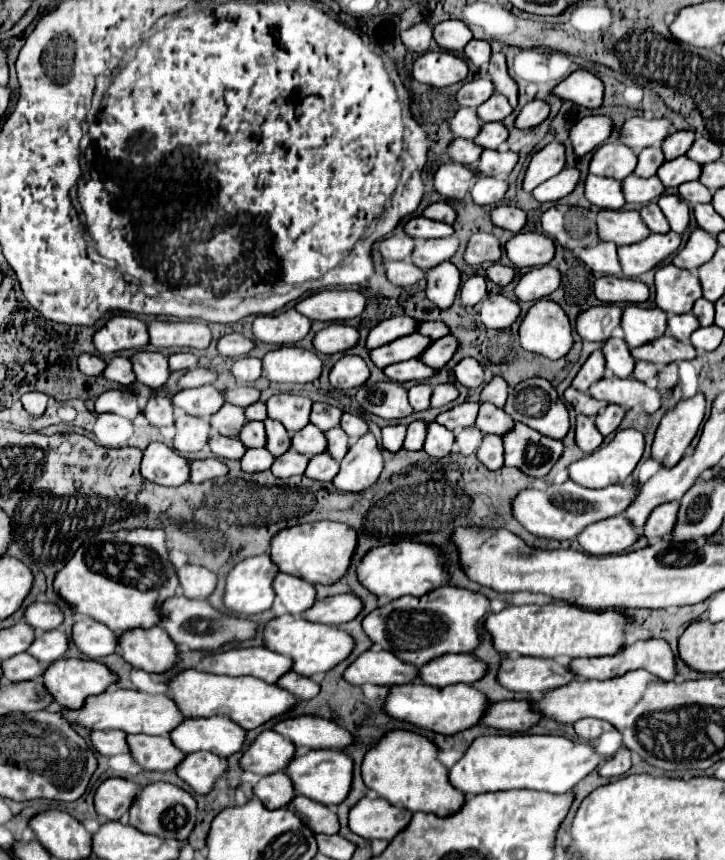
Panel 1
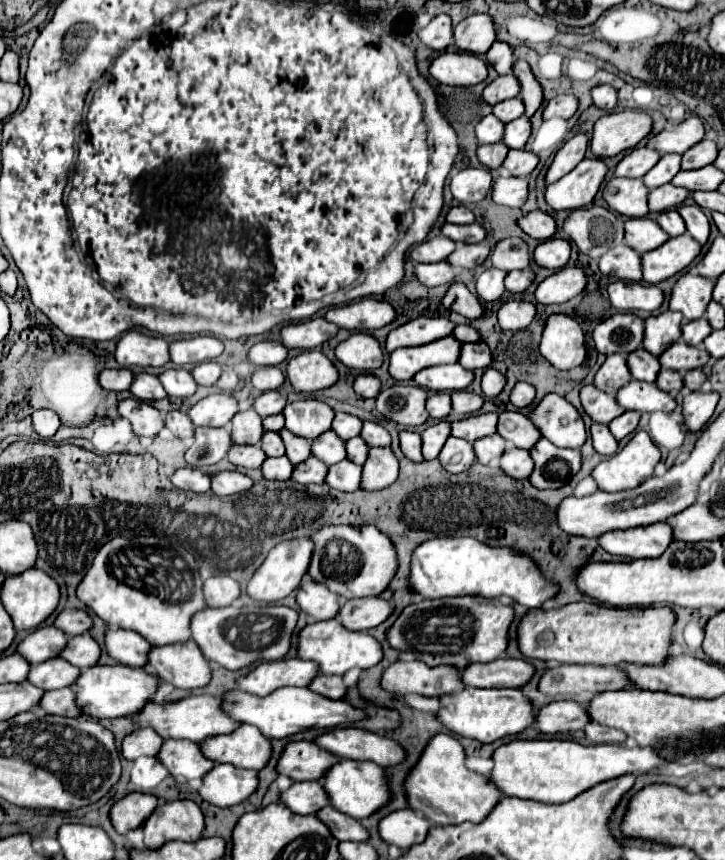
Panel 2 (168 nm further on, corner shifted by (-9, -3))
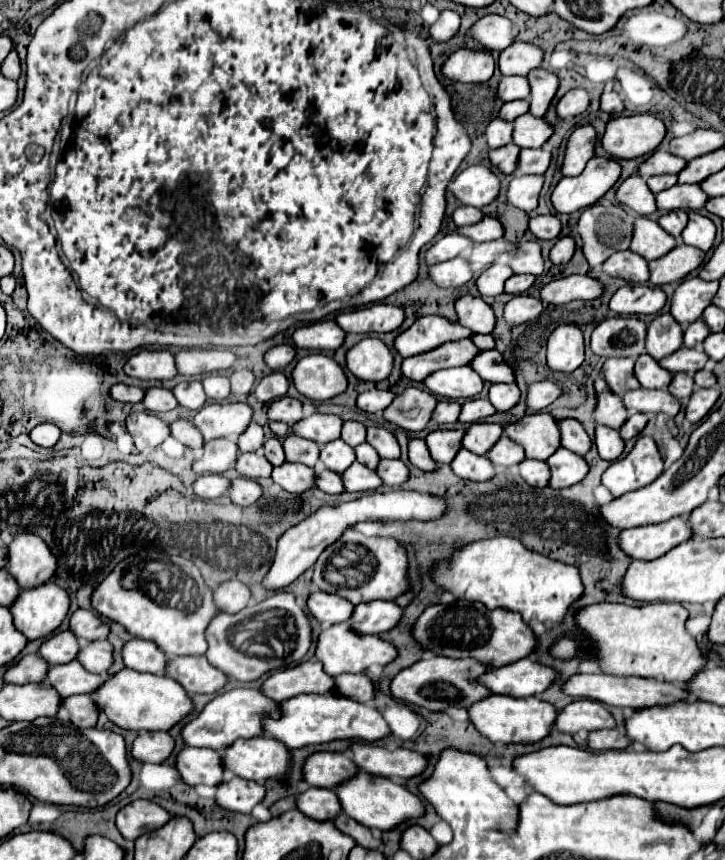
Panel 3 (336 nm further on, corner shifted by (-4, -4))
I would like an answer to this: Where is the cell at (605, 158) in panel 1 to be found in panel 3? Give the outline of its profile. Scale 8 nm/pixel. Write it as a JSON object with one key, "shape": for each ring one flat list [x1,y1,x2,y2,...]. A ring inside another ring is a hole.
{"shape":[[655,150,647,162,641,164,639,168,639,174,643,178,649,178,649,176,657,176,657,174,677,174,681,172,683,168,687,166,687,162,679,156,673,156,669,152,663,152,663,150]]}

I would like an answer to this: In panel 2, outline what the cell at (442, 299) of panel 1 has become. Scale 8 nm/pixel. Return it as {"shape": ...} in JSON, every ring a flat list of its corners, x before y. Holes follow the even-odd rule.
{"shape":[[452,283,442,299,442,305,468,319,478,319,478,315,482,315,484,311,480,299,474,297,464,283]]}

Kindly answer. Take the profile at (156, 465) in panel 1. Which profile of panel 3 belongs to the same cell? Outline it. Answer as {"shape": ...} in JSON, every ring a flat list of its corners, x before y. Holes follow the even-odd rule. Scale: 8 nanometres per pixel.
{"shape":[[209,474,209,476,201,476,195,484,193,490,199,498,209,498,215,500,223,494,227,494,231,488,231,480,227,480,225,476,217,476,217,474]]}

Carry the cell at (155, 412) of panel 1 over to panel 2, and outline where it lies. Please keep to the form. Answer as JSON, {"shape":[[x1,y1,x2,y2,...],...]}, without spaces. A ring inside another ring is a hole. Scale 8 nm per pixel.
{"shape":[[180,409,168,411,166,413,166,427,176,435,176,437,190,437,194,435,194,423,190,421,190,417,186,413,182,413]]}

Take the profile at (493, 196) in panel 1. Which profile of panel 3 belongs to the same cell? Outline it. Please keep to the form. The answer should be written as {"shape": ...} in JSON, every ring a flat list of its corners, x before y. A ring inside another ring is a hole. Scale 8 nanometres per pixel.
{"shape":[[523,174,523,176,515,176,509,184,509,190,507,190,509,202,525,212,533,212,539,206,539,194,541,194,544,182,543,175]]}

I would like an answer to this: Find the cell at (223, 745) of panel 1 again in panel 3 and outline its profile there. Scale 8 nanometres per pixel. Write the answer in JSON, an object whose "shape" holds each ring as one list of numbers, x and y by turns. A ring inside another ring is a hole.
{"shape":[[259,736,253,740,237,740,233,748,225,750,223,764,235,776,245,780,283,780,285,774,291,772,291,754,279,740,271,736]]}

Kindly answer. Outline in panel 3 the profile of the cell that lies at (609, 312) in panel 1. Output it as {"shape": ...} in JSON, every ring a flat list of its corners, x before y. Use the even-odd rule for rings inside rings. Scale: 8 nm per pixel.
{"shape":[[635,316,607,318,591,334,591,350,597,356,627,356,637,360,645,354,647,324]]}

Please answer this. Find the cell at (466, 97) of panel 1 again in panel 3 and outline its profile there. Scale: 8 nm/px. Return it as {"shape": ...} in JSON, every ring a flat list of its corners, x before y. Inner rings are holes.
{"shape":[[503,76,503,78,501,78,501,84,499,84,499,96,501,96,503,102,527,98,529,92,531,92,529,80,525,80,523,76]]}

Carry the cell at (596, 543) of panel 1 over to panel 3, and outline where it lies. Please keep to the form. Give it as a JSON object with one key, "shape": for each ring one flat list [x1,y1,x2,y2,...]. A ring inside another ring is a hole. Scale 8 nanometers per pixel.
{"shape":[[673,518,661,524,647,524,627,528,621,532,621,548,635,560,655,560,667,554,671,548,689,540,693,530,687,518]]}

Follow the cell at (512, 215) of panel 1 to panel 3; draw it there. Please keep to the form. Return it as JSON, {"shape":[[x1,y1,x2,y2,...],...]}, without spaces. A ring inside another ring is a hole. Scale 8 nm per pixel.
{"shape":[[533,216,529,220,529,230,539,240,555,240,561,232,561,222,557,216]]}

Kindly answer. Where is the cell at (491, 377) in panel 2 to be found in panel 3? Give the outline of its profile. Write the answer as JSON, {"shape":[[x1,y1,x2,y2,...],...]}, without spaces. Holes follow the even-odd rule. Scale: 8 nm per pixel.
{"shape":[[493,384,489,390,489,402,499,410,511,410,521,398,521,390,517,384]]}

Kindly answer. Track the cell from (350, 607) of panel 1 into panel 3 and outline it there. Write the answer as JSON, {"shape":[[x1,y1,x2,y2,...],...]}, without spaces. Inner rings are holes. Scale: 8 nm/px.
{"shape":[[367,602,357,604,351,618,353,630,359,634,383,634,393,630,403,616,403,610,395,602]]}

